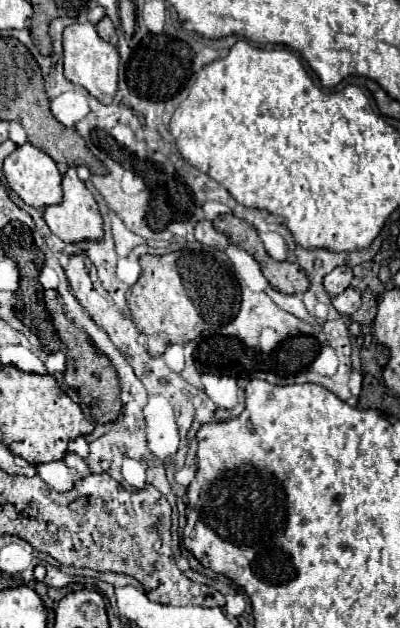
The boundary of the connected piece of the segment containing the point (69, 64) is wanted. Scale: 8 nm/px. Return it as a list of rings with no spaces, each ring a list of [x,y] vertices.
[[[85,21],[85,23],[73,23],[65,27],[63,31],[63,69],[65,69],[65,77],[71,83],[85,87],[101,103],[111,103],[117,91],[117,67],[119,67],[117,49],[97,35],[93,23]]]

